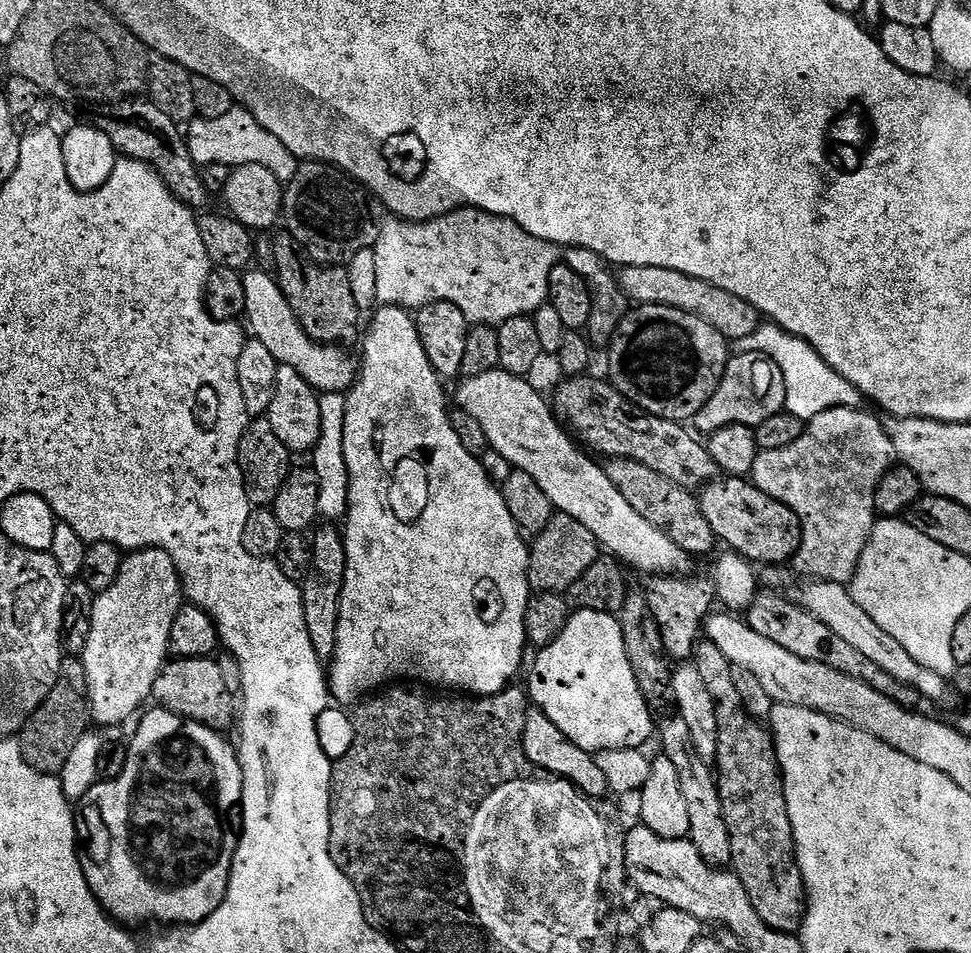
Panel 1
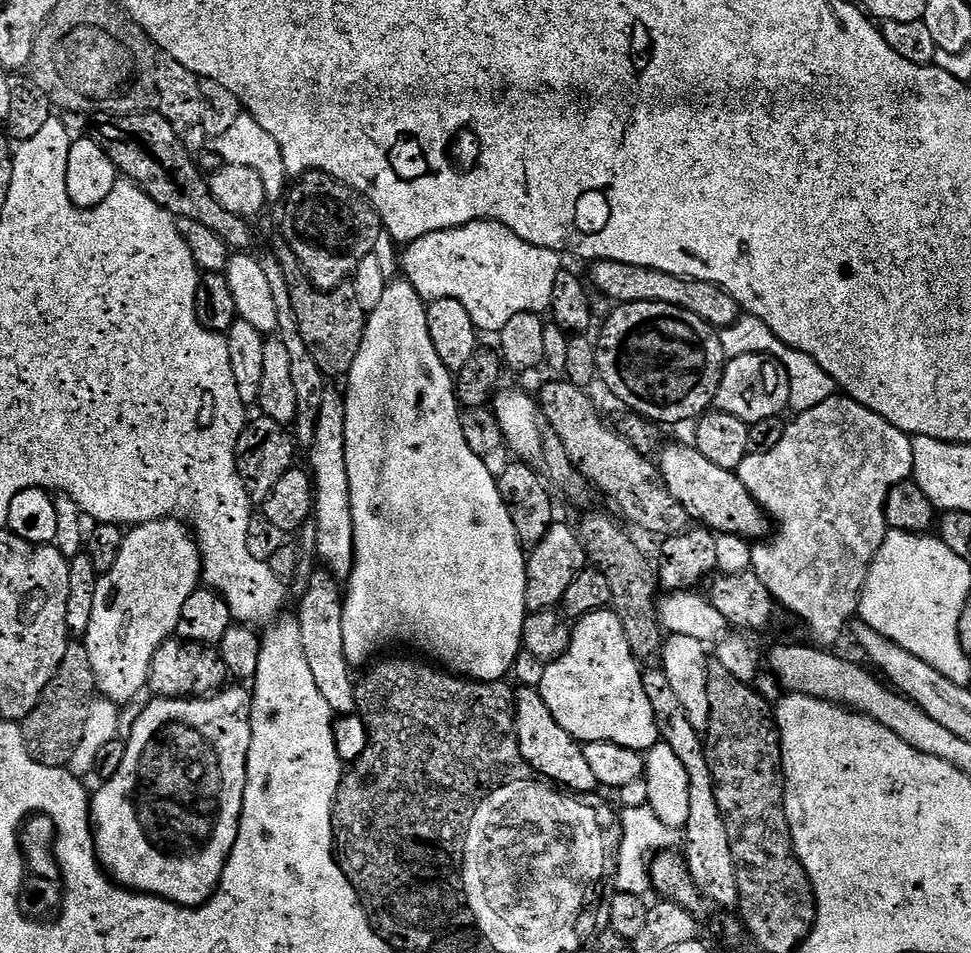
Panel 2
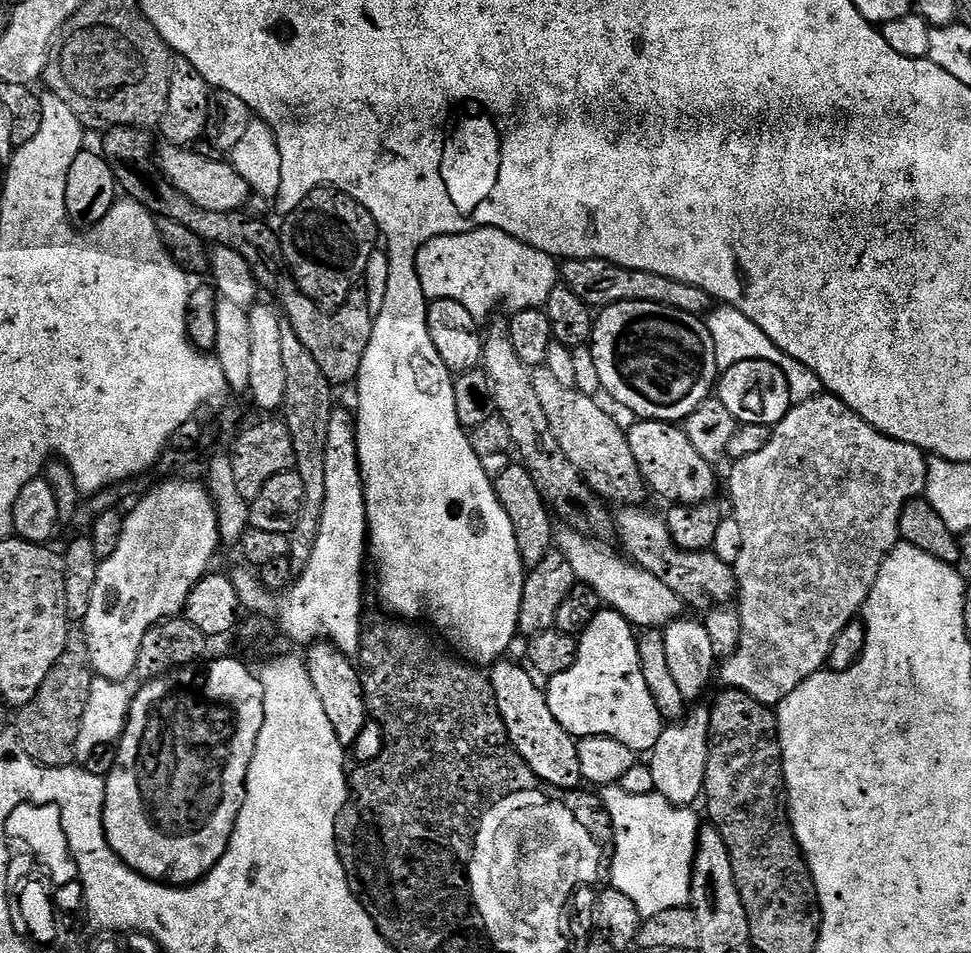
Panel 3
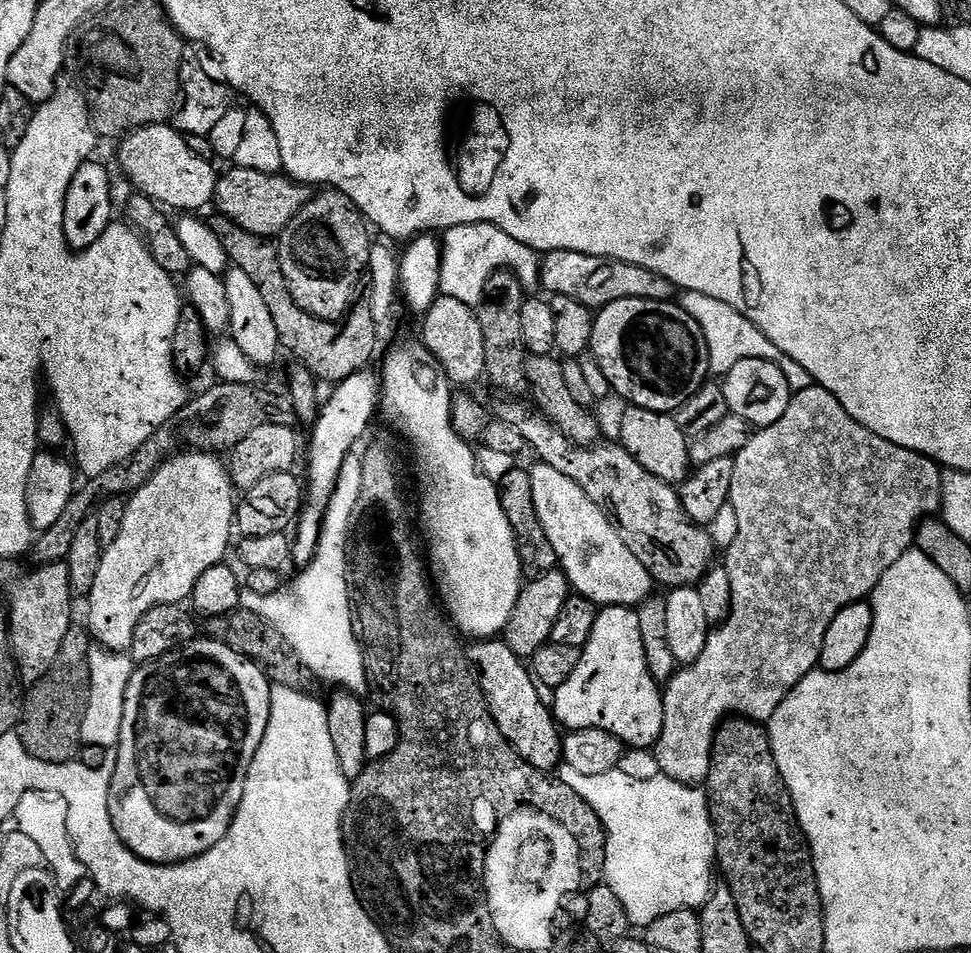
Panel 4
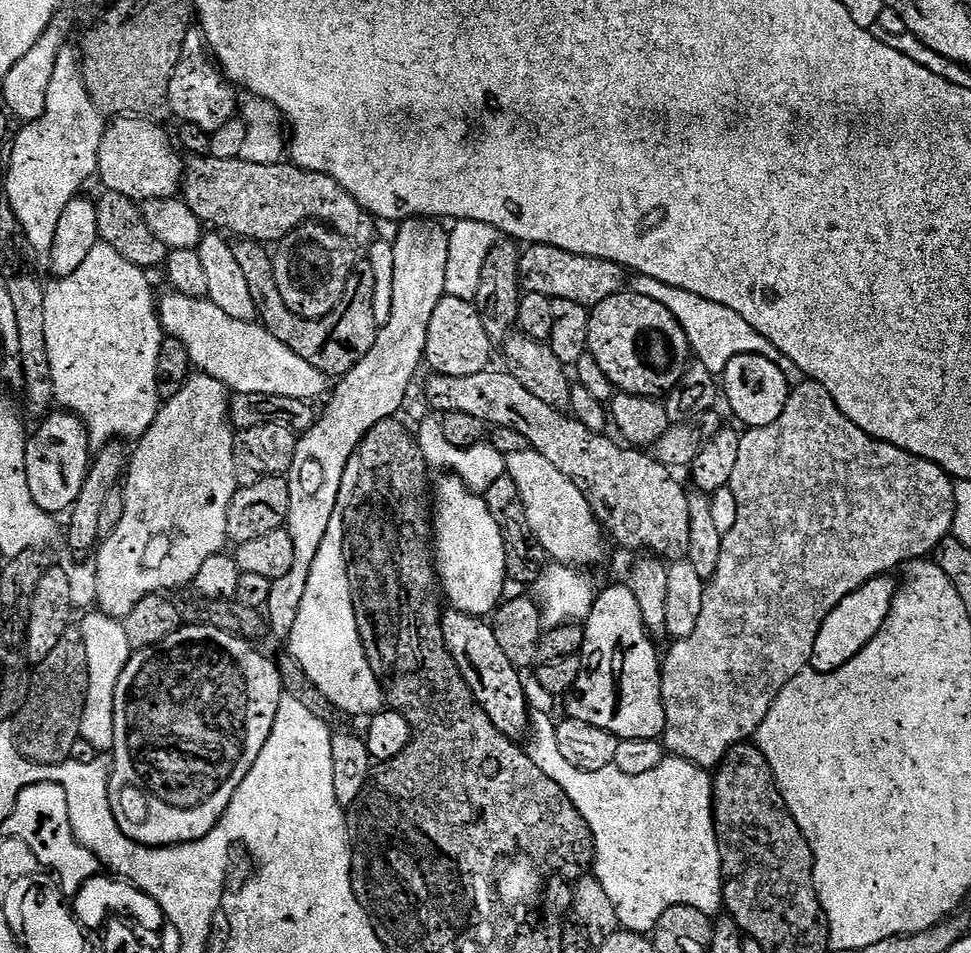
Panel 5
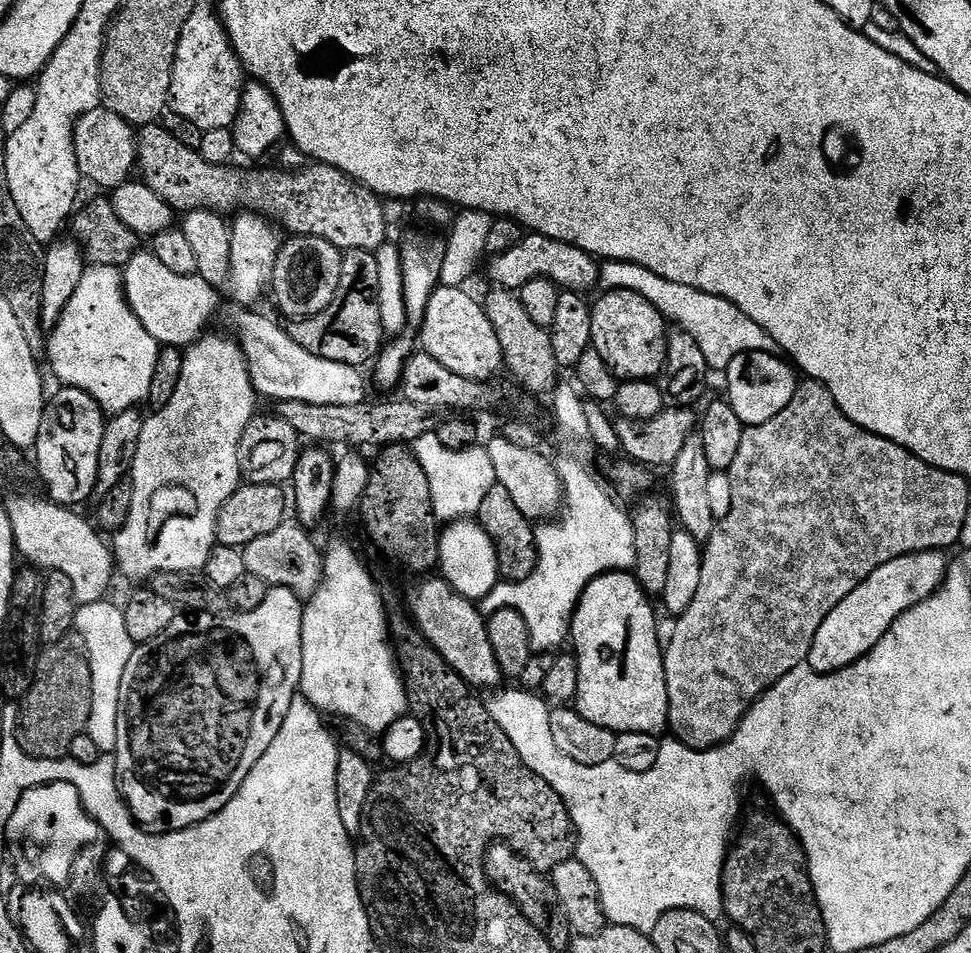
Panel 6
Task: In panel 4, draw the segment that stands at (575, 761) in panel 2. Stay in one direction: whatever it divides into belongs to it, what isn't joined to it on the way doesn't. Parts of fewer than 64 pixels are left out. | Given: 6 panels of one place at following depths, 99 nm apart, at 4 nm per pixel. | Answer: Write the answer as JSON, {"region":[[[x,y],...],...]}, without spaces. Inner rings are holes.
{"region":[[[493,638],[491,640],[478,640],[469,643],[466,648],[468,663],[472,665],[476,681],[480,684],[480,689],[484,695],[484,700],[488,703],[490,714],[494,718],[496,728],[502,730],[514,751],[521,756],[526,763],[534,766],[540,772],[551,773],[559,769],[562,764],[562,732],[556,723],[555,715],[540,695],[541,689],[538,687],[529,665],[521,657],[510,650],[510,646],[505,644],[503,639]]]}

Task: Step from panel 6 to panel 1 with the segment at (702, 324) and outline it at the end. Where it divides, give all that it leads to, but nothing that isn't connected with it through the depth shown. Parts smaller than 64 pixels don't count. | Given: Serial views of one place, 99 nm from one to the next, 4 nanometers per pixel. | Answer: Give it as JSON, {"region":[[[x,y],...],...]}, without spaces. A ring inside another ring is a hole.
{"region":[[[771,322],[761,323],[750,338],[742,338],[735,341],[735,351],[757,352],[768,356],[782,370],[782,378],[786,382],[786,402],[784,403],[787,415],[796,416],[802,421],[813,420],[818,414],[822,414],[831,408],[860,408],[862,397],[842,374],[835,372],[828,363],[802,338],[792,336],[786,330]]]}

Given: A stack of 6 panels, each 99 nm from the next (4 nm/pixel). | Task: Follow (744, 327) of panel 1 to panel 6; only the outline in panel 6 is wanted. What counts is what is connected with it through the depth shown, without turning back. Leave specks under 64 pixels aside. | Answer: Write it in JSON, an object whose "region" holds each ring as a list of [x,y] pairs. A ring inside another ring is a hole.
{"region":[[[535,234],[524,235],[510,250],[491,257],[487,262],[488,276],[496,283],[493,285],[497,289],[518,290],[526,286],[526,282],[534,282],[534,278],[546,278],[563,291],[581,294],[588,294],[592,287],[597,287],[602,267],[597,257],[578,246]]]}

